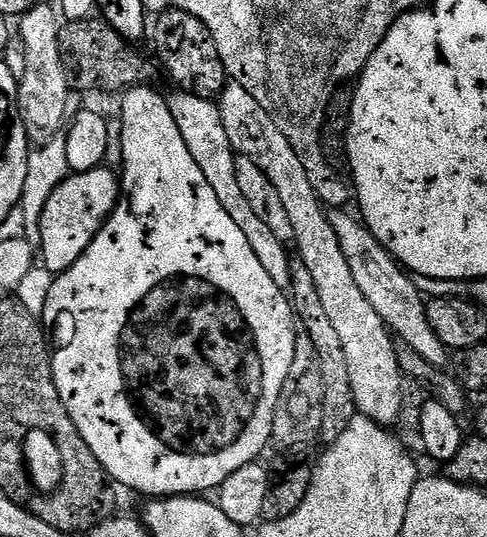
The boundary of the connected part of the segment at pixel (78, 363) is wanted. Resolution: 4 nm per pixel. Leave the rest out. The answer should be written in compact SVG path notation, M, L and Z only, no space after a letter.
M137 84L124 91L121 102L121 124L119 126L119 146L123 149L123 170L121 169L121 189L119 192L119 202L115 206L115 211L109 215L106 224L101 228L101 232L97 232L97 236L93 240L93 244L89 244L89 248L81 256L81 260L77 260L77 264L73 264L73 268L66 270L64 274L58 275L54 279L52 288L49 289L49 296L45 304L41 322L49 331L50 337L53 339L53 353L51 355L53 380L56 382L57 390L61 394L61 400L64 401L65 408L68 409L69 416L72 417L73 424L76 425L77 431L85 440L85 444L93 450L93 455L104 466L104 470L110 478L111 482L118 484L120 487L128 486L131 490L136 490L139 494L151 494L152 499L156 498L174 498L176 496L199 496L203 490L218 491L219 485L226 480L239 467L246 466L252 461L256 461L259 454L270 445L272 434L272 422L276 416L276 409L279 406L281 392L285 386L285 380L288 379L289 371L293 366L293 357L296 352L296 344L299 341L297 330L297 316L286 291L277 287L269 277L269 272L261 265L261 260L257 260L257 254L249 245L249 240L245 237L245 232L237 226L231 226L232 217L225 212L225 208L221 206L217 195L213 192L209 181L206 179L205 172L201 172L201 168L197 166L197 161L193 160L193 155L185 146L182 140L181 131L177 126L173 113L170 112L167 98L162 96L155 90L149 88L147 84Z

